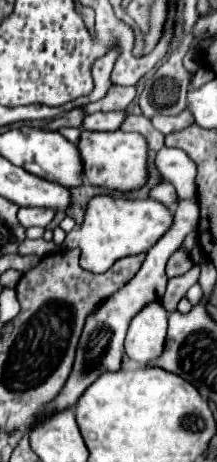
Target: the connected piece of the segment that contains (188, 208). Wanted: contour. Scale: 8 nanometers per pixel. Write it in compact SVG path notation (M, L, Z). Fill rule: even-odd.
M180 200L178 208L174 210L174 224L170 226L170 232L166 232L166 236L162 236L162 240L158 240L158 244L154 244L154 248L150 248L142 268L138 270L138 274L126 284L122 286L122 290L114 292L114 296L106 298L100 306L96 306L90 316L86 318L86 326L82 330L78 348L76 348L76 360L72 366L72 372L62 388L62 392L48 404L48 408L56 406L56 408L66 408L66 404L70 404L70 408L78 402L78 398L86 392L86 388L100 378L104 372L116 372L122 368L122 358L124 358L124 336L128 330L128 324L132 320L132 316L142 310L150 300L160 300L160 304L168 310L174 312L178 302L186 296L188 288L196 284L200 268L194 266L190 272L176 276L176 278L166 278L164 274L164 266L168 262L168 258L182 246L184 238L196 230L198 226L198 204L196 200ZM168 282L168 286L166 286ZM166 290L166 292L164 292Z

